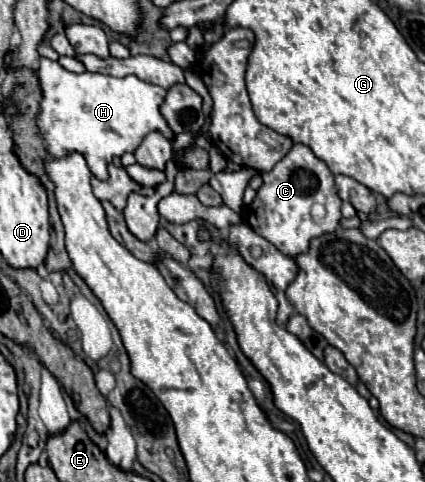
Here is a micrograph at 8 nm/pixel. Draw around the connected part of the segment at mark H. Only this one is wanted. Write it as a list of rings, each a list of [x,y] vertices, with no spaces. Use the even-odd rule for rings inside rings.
[[[40,58],[40,84],[44,98],[38,126],[50,156],[62,158],[70,156],[70,152],[78,152],[86,158],[90,172],[100,180],[108,178],[108,162],[114,156],[132,152],[148,132],[160,130],[168,140],[174,140],[172,130],[158,110],[166,90],[142,82],[136,76],[114,78],[98,72],[74,74],[54,60]],[[120,82],[126,82],[126,86]]]

